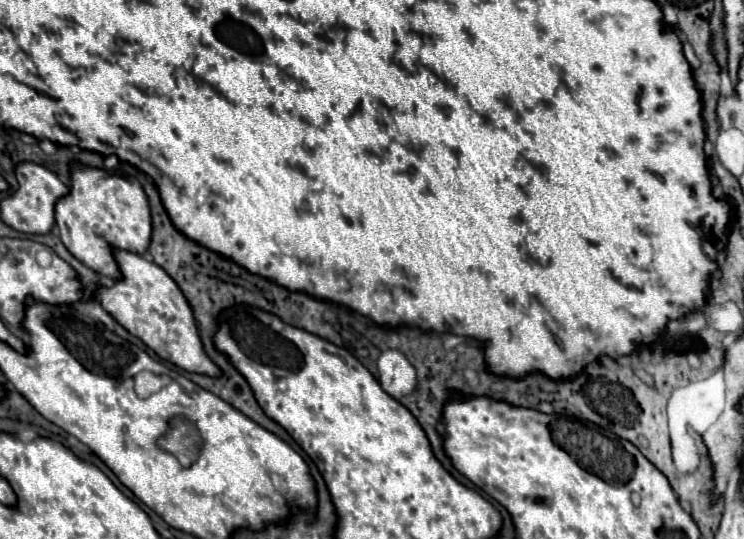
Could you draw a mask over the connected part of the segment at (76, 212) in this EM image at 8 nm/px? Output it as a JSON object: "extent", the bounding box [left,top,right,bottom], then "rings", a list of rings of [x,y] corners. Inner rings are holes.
{"extent":[55,165,151,279],"rings":[[[73,165],[69,193],[55,203],[55,225],[63,245],[89,269],[119,279],[121,273],[111,255],[111,247],[145,253],[151,241],[151,215],[141,183],[111,175],[103,169]]]}

